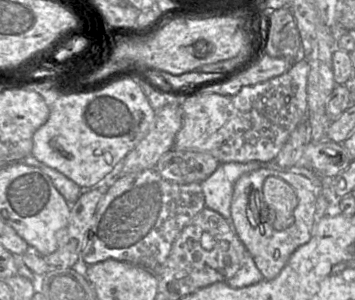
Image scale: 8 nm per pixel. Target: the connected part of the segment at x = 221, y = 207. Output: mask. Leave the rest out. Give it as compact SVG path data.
M252 161L248 163L221 163L207 179L202 181L201 187L205 196L205 207L218 212L229 223L233 230L231 217L231 201L234 184L243 175L260 168L280 169L272 163Z

